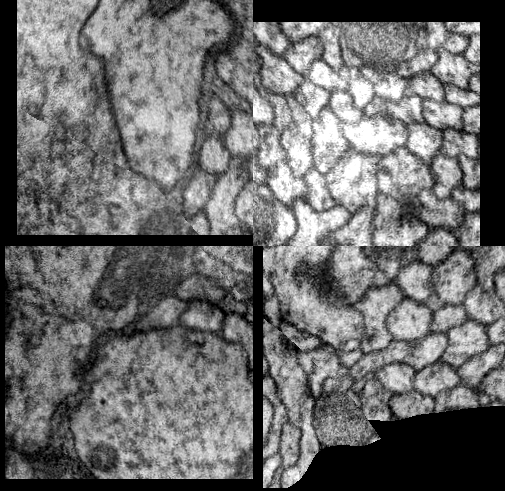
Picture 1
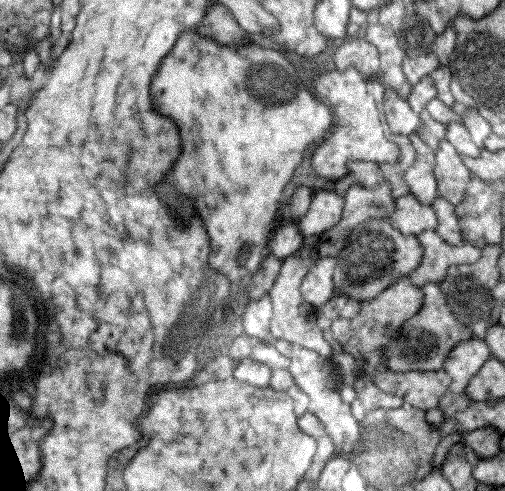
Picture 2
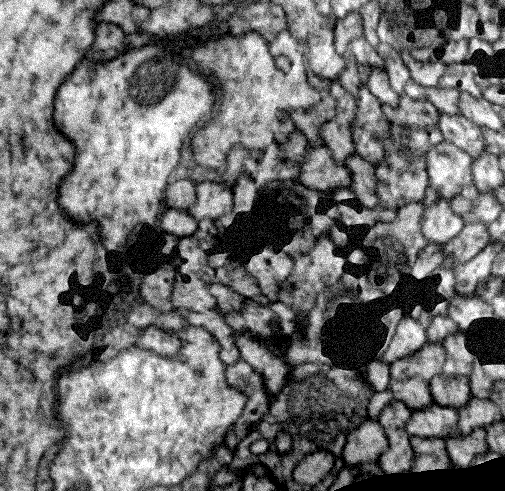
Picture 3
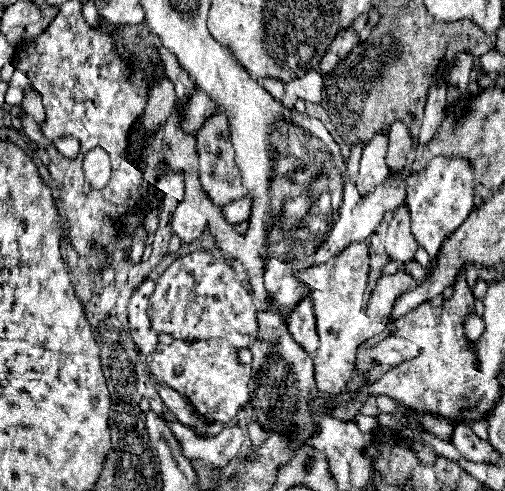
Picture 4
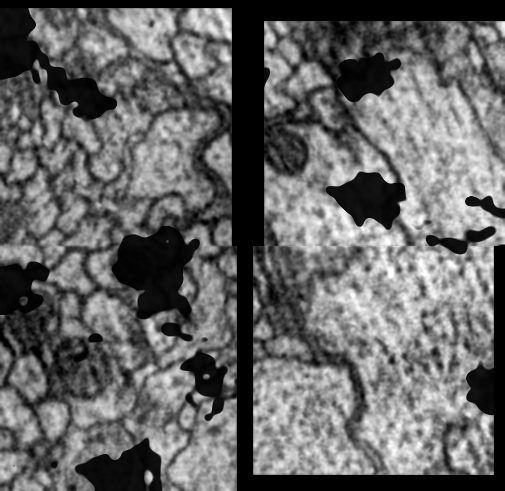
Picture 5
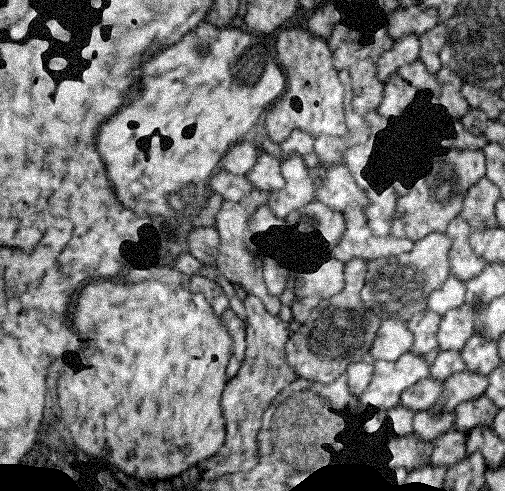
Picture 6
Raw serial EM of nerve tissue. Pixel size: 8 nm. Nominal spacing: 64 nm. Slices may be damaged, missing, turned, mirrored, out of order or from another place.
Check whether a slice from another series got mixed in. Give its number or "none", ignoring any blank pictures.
4

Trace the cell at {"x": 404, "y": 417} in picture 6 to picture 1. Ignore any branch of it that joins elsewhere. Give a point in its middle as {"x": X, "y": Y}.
{"x": 398, "y": 377}

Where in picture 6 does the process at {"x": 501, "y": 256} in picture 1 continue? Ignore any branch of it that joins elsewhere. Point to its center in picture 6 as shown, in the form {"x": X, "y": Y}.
{"x": 493, "y": 319}

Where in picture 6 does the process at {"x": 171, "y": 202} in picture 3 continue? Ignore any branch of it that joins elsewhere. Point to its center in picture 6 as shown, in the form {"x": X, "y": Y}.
{"x": 241, "y": 158}

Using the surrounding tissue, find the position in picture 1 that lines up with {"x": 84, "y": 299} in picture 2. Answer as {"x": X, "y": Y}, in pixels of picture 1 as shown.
{"x": 22, "y": 266}

